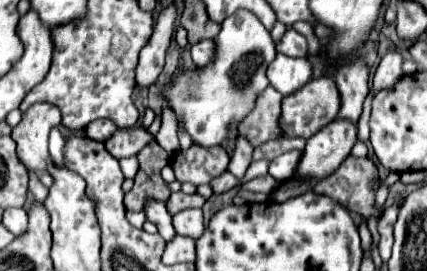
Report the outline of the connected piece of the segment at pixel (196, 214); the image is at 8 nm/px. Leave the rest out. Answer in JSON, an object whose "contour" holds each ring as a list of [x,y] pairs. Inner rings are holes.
{"contour":[[[190,208],[190,210],[182,210],[178,212],[174,218],[174,228],[176,234],[180,236],[188,236],[188,238],[198,238],[204,232],[204,224],[202,224],[202,210],[200,208]]]}

